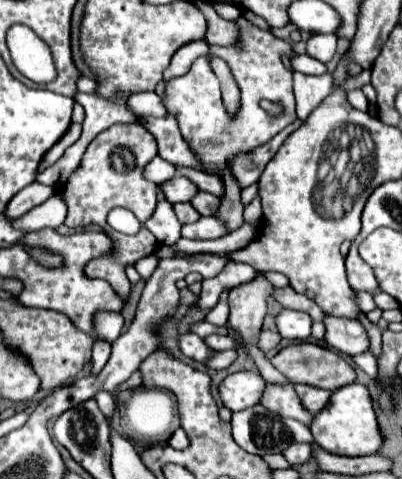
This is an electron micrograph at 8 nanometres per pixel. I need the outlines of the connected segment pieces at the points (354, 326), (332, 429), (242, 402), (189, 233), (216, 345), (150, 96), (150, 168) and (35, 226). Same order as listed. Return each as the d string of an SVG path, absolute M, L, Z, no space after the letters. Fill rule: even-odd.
M324 314L324 326L326 326L326 334L324 334L326 344L348 356L356 356L368 350L370 346L366 330L358 320Z
M352 382L332 392L332 402L328 402L326 410L314 416L310 432L320 448L340 456L368 456L376 454L376 450L382 446L368 388L358 382Z
M236 372L226 376L220 386L218 394L226 408L232 412L244 410L260 402L260 394L264 392L266 380L256 372Z
M212 216L200 218L194 224L182 226L182 238L192 238L192 240L214 240L224 234L226 234L224 224Z
M220 334L204 338L204 342L214 350L232 350L234 348L234 340L236 340L234 336L220 336Z
M138 92L138 94L132 94L128 98L128 110L136 116L146 116L146 114L154 114L154 116L162 116L164 114L164 108L160 104L160 100L154 96L154 92Z
M152 158L152 162L148 162L148 166L144 168L144 178L152 180L152 182L164 182L170 180L176 174L174 166L170 162L164 162L164 158Z
M55 191L53 195L43 204L36 206L18 218L12 226L20 232L36 232L44 228L58 228L64 224L67 206L62 199L62 194Z

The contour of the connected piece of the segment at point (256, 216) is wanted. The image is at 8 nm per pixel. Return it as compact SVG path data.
M256 196L244 210L244 220L248 224L252 224L256 230L262 226L262 204L260 204L260 198Z

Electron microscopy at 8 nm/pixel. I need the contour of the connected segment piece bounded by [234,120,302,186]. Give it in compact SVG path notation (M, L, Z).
M296 120L294 124L290 124L288 128L284 128L278 136L274 136L268 144L260 146L258 150L250 152L250 154L244 154L244 156L238 156L234 160L234 176L238 178L240 186L250 186L254 182L258 182L264 166L274 158L274 154L278 152L278 148L282 146L282 142L296 130L300 128L302 120Z

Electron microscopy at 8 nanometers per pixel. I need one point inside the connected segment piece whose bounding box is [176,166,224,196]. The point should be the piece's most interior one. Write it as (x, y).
(213, 184)

